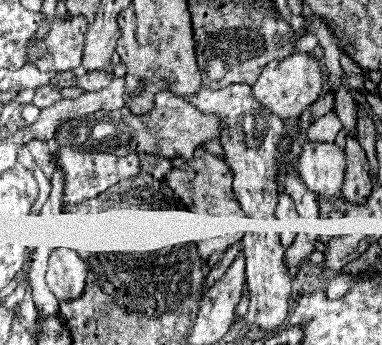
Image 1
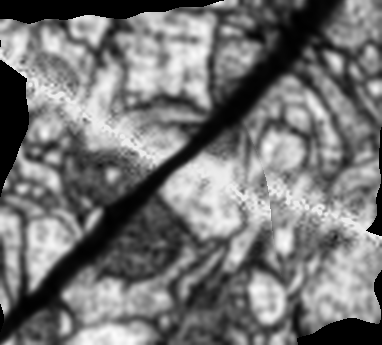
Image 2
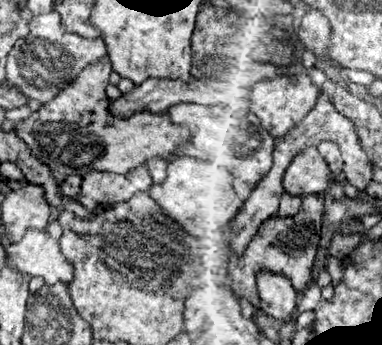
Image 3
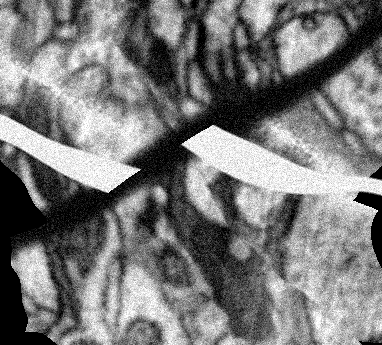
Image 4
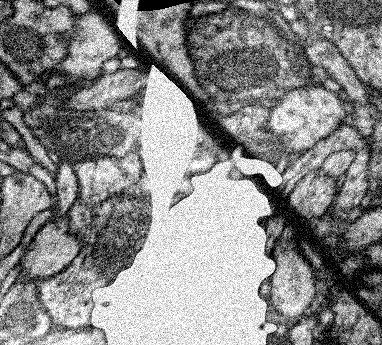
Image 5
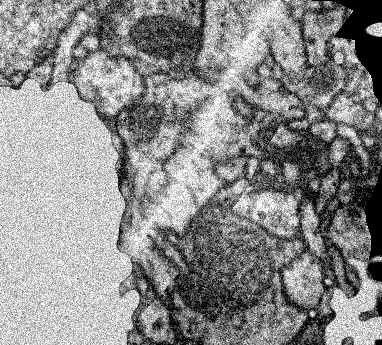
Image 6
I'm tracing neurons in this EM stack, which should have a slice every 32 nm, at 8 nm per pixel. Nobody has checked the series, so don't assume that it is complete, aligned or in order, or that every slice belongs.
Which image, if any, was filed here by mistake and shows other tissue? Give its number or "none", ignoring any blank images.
4

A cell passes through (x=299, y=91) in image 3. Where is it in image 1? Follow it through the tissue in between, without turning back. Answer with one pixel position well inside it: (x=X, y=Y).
(x=289, y=87)

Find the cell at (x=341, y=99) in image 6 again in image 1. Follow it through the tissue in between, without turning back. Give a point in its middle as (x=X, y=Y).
(x=29, y=77)

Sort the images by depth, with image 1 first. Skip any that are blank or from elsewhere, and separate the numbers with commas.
1, 6, 5, 2, 3

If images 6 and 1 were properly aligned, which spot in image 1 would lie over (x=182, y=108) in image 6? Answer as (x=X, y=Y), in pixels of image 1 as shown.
(x=213, y=115)

